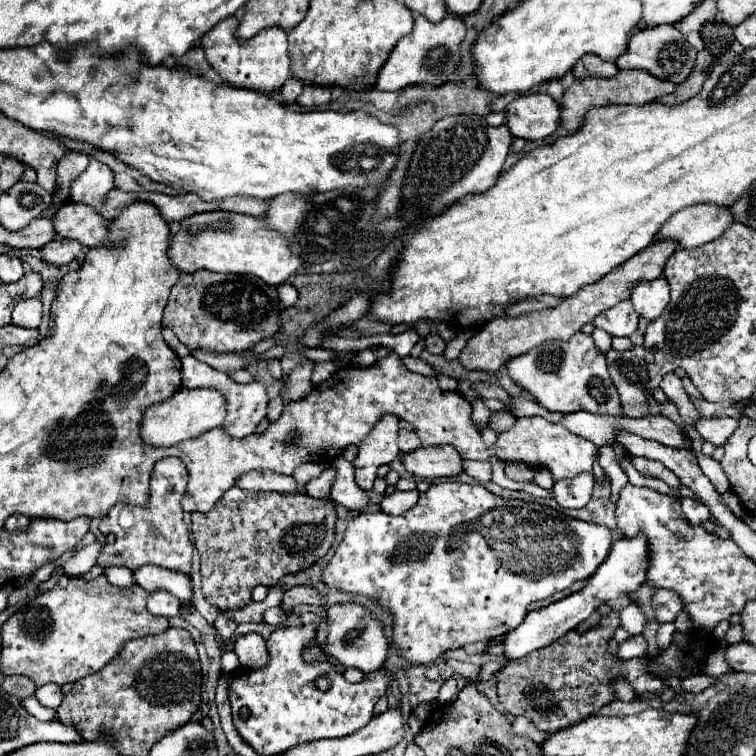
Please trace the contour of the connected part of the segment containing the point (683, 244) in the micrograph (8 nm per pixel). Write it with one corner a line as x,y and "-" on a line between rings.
690,206
690,210
674,214
654,240
674,240
680,248
692,250
718,238
732,222
730,210
718,210
718,206

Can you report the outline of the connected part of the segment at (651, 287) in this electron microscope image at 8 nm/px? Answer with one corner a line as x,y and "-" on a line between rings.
656,278
650,282
642,282
632,290
632,304
634,310
646,318
648,322
656,320
662,310
666,308
668,300
670,300
670,290
668,290
668,282
664,278

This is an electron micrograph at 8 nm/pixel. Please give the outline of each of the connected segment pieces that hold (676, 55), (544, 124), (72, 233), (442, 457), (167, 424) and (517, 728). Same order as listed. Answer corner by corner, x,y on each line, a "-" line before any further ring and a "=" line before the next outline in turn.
670,24
646,26
630,38
628,50
616,60
616,66
646,70
646,72
654,74
656,78
662,78
662,80
668,80
674,84
682,84
696,64
696,54
698,52
686,42
686,38
680,32
674,30
674,26
670,26
=
548,94
520,96
508,104
506,126
512,136
524,140
544,140
556,132
560,106
=
66,202
54,214
54,228
58,230
58,236
76,240
86,248
94,248
106,242
108,220
88,204
=
434,446
418,448
408,454
400,454
404,468
416,478
450,478
462,472
462,460
452,446
=
180,388
172,398
162,404
152,404
146,408
140,424
140,436
146,444
162,448
176,446
188,438
198,438
200,434
220,428
226,416
226,404
222,402
222,394
216,390
188,390
=
514,718
514,722
512,722
512,730
514,730
514,734
528,736
528,738
534,740
536,744
544,742
544,738
546,738
546,734
540,732
528,718

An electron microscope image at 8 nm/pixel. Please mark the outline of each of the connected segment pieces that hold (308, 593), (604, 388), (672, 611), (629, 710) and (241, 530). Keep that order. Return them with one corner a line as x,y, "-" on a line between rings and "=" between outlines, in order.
294,586
294,588
284,592
284,598
282,598
280,604
286,606
286,608
294,608
298,604
316,606
316,604
320,604
320,594
316,590
312,590
312,588
306,588
306,586
=
578,332
576,342
568,344
542,344
524,356
512,358
506,368
510,378
534,400
550,412
594,412
594,414
620,414
618,392
610,382
604,354
594,346
592,336
=
656,590
652,596
652,608
654,608
654,620
658,624
674,622
678,612
682,610
682,600
674,590
=
655,698
652,700
635,700
632,703
625,703
620,700
615,700
610,703
608,706
602,707
596,714
594,715
602,715
602,716
628,716
638,714
648,708
656,708
659,709
662,703
659,698
=
238,486
226,490
226,494
214,504
210,512
192,512
192,534
196,550
200,552
202,592
206,600
220,612
240,610
252,602
252,590
258,584
274,586
284,574
310,568
322,558
334,540
336,510
328,500
310,498
306,494
280,494
280,492
250,492

